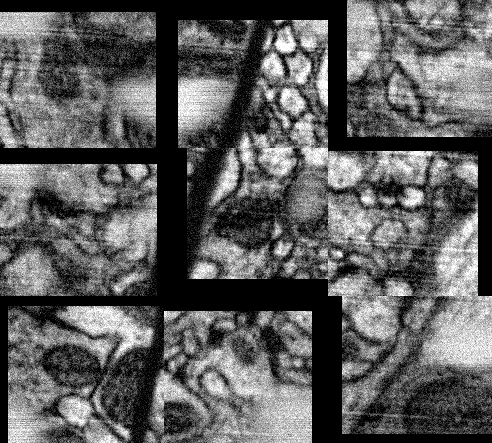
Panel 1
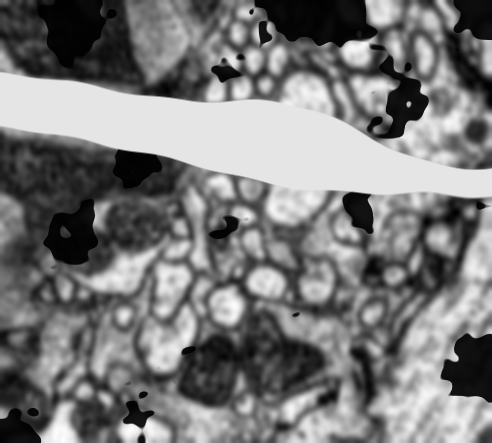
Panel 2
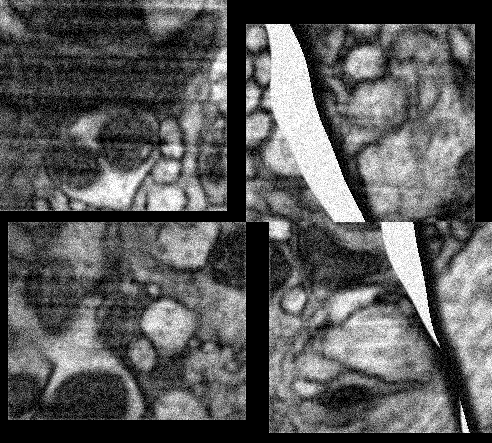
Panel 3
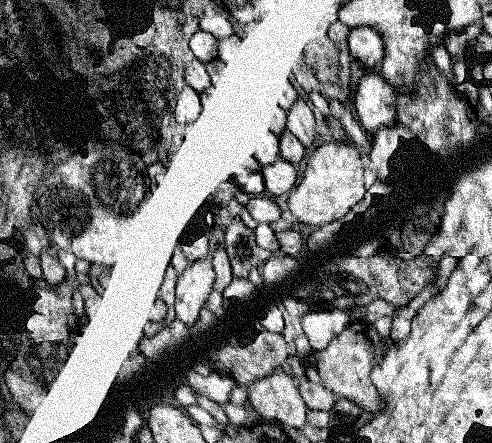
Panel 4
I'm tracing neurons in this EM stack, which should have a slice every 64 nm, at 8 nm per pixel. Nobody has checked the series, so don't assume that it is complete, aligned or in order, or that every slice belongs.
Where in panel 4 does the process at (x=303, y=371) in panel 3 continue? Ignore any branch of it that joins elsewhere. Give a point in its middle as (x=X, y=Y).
(x=315, y=396)

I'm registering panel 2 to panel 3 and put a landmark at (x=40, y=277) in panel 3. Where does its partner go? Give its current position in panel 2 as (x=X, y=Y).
(x=13, y=383)

